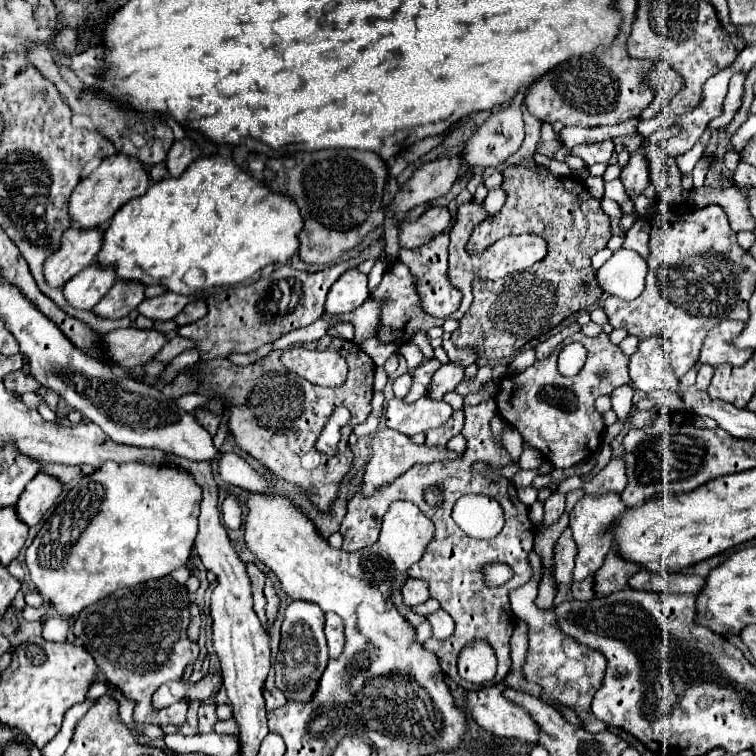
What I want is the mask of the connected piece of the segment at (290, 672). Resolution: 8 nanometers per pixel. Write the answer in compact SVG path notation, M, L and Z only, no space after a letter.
M292 602L286 608L282 624L282 642L276 656L276 688L280 688L286 698L296 702L308 702L316 692L318 680L328 664L328 648L324 638L324 612L310 602Z

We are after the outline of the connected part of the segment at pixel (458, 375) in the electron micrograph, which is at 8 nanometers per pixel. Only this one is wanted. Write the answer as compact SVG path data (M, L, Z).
M446 364L440 366L440 370L434 374L434 380L430 382L428 394L426 398L434 398L434 400L442 400L446 392L452 392L464 378L464 368L456 366L456 364Z

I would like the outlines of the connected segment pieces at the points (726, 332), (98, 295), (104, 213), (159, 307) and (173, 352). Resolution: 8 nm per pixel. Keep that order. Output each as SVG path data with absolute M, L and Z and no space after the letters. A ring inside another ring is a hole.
M724 320L718 326L714 326L706 336L706 342L702 342L698 362L700 364L708 362L710 366L746 364L748 358L752 356L752 350L738 350L732 344L728 344L728 340L736 338L742 330L744 330L744 322L740 322L740 320Z
M94 264L82 270L78 276L74 276L70 282L66 282L62 292L72 308L90 310L102 300L102 296L110 290L114 280L116 274L112 270L104 270L98 268L98 264Z
M122 154L104 158L102 164L74 188L68 202L70 220L86 230L104 226L126 202L146 194L148 186L150 186L150 176L142 168L142 164L138 164L138 160L130 160L130 156L122 156Z
M164 292L156 298L150 298L150 300L144 300L140 306L138 306L138 312L154 322L168 322L172 320L174 316L178 316L182 312L182 308L190 302L188 296L182 296L182 294L174 294L174 292Z
M176 336L176 338L172 338L168 344L162 346L162 350L154 356L154 360L158 360L158 362L170 362L170 360L176 358L180 352L190 350L190 348L194 348L190 340L184 340L184 338L180 338L180 336Z

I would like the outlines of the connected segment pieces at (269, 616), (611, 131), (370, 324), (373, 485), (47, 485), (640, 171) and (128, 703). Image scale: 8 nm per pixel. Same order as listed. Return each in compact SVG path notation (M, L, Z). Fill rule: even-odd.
M266 578L266 586L264 586L264 596L266 596L266 630L270 632L274 620L276 620L276 612L280 608L280 598L274 590L274 584Z
M640 117L630 118L628 121L611 125L598 126L598 128L562 128L558 132L558 140L564 148L574 148L578 144L594 144L594 142L602 142L608 138L618 138L618 136L628 136L632 132L636 132L636 128L640 122Z
M366 300L354 312L332 316L332 318L340 318L340 320L346 320L346 322L350 320L354 324L354 328L358 328L358 344L362 344L364 340L368 340L376 334L382 304L384 304L384 300Z
M390 428L380 430L372 438L372 458L370 458L370 462L366 466L366 472L364 472L362 496L370 496L370 494L376 492L376 488L392 484L398 476L402 476L402 472L408 472L408 468L412 468L414 464L430 464L430 462L438 462L438 460L454 460L458 456L462 456L462 454L450 452L450 450L446 450L446 446L434 446L434 448L428 448L426 444L416 446L416 444L410 442L408 436L404 436L400 432L394 432Z
M38 472L28 486L24 488L24 492L20 494L18 502L16 502L16 512L18 518L26 524L26 526L34 526L40 522L40 518L44 516L44 512L54 504L54 500L58 498L62 490L62 484L52 478L46 476L42 472Z
M640 146L634 152L630 152L630 162L620 174L620 180L622 180L628 196L642 194L650 182L648 176L650 176L650 168L648 168L646 152L644 152L644 146Z
M108 690L108 696L112 696L114 700L118 700L120 718L122 718L126 724L130 724L130 722L132 722L132 708L134 708L134 702L132 702L130 698L126 698L120 690L116 690L116 692L110 692L110 690Z

